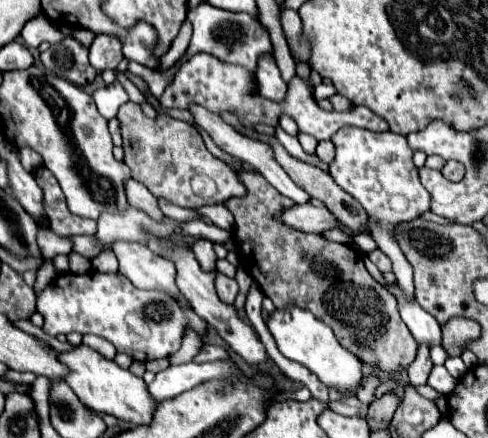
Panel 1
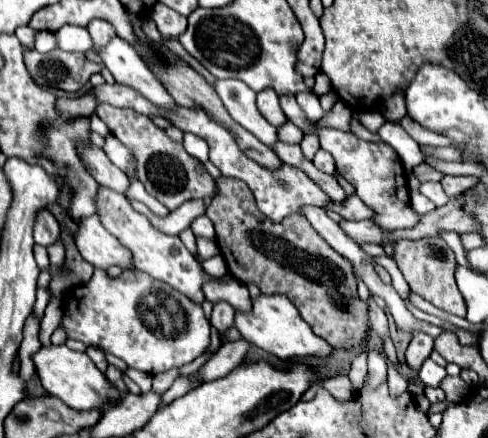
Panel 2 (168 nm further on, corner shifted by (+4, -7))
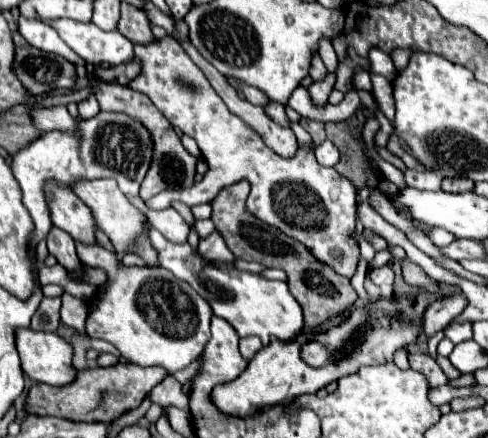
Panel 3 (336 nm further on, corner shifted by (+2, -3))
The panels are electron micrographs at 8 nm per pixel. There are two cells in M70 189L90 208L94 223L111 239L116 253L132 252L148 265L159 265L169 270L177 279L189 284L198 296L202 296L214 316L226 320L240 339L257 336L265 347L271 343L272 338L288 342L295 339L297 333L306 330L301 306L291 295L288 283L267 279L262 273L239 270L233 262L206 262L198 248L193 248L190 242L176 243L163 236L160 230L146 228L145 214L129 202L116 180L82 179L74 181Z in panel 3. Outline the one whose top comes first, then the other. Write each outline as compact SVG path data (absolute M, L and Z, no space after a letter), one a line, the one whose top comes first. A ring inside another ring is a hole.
M109 178L82 179L74 181L70 186L76 196L90 208L90 215L93 216L94 223L97 223L98 229L105 232L105 235L111 239L116 253L132 252L140 256L148 265L157 265L157 257L154 248L150 247L148 240L148 231L145 226L147 222L145 214L141 213L128 198L121 192L116 180Z
M149 227L147 231L150 247L156 253L157 265L189 284L209 304L214 316L226 320L240 339L257 336L265 347L272 338L288 342L295 339L297 333L306 330L301 306L291 295L288 283L267 279L262 273L239 270L233 262L206 262L198 248L193 248L190 242L171 241L156 228Z

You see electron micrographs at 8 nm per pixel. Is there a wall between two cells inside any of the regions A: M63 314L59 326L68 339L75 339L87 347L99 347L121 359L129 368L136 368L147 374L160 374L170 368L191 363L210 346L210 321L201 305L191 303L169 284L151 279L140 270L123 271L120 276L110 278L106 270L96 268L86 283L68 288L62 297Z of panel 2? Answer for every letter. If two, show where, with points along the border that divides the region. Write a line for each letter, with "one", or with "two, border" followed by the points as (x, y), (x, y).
A: one

